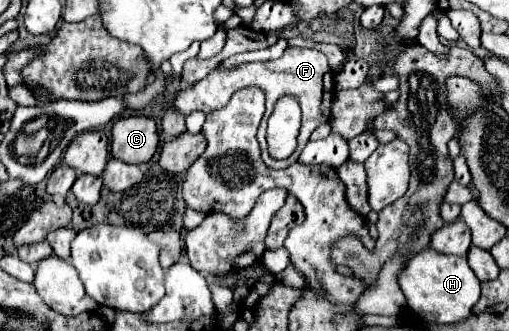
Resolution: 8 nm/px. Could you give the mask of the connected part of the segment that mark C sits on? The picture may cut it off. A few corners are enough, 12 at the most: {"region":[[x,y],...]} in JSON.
{"region":[[125,116],[111,130],[111,156],[147,164],[159,148],[153,118]]}

